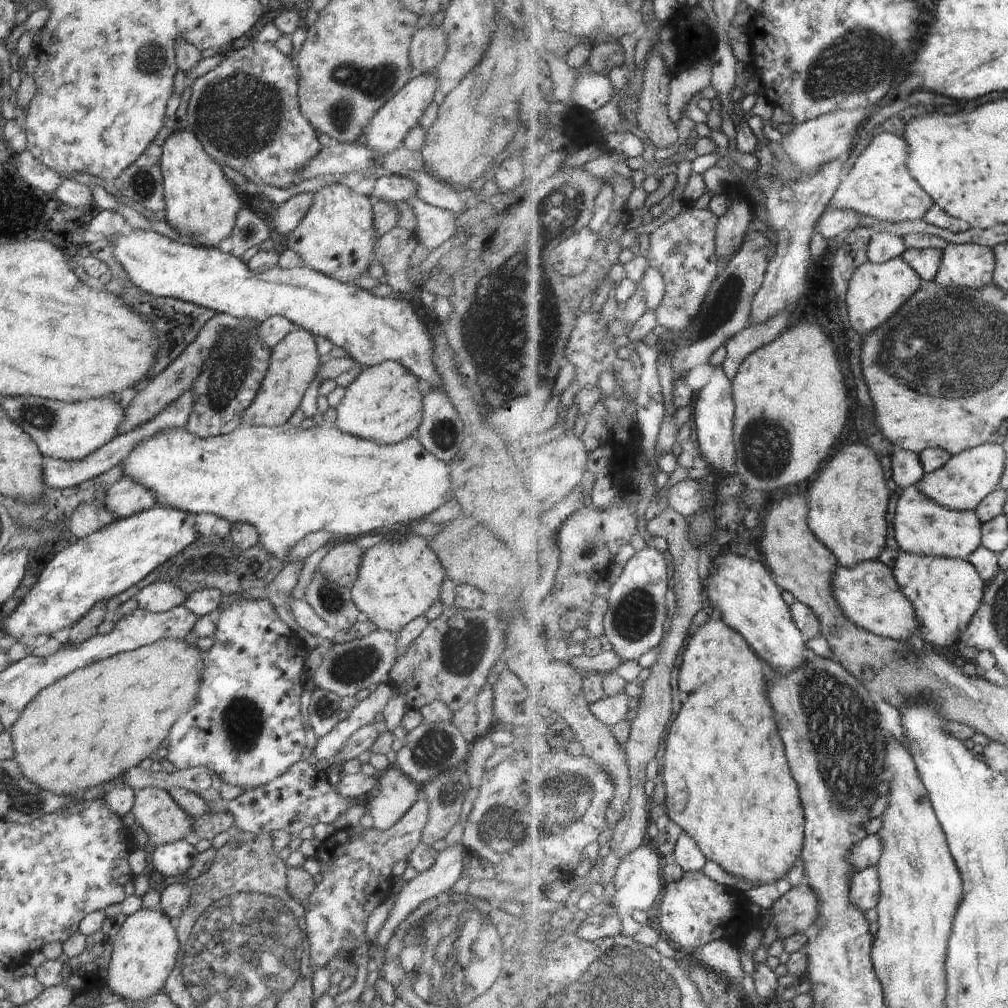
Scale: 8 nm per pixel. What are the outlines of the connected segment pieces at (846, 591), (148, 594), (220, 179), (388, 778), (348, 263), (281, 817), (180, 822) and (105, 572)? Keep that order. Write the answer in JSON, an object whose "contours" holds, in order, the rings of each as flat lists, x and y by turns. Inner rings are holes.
{"contours":[[[880,559,860,562,854,568,838,566,832,588,844,614,870,633,902,641,920,631,916,610,898,583,895,570]],[[154,582,142,588,137,594,138,607,148,612,167,612,179,605,184,605,188,592,184,588,174,586,172,582]],[[188,129,172,132,162,146,160,170,163,176,163,198,166,222,197,246,217,249,218,244,230,237,238,212,240,196,234,184,224,176,220,166,202,148,196,136]],[[395,765,379,772,377,777,379,786,367,804,367,813,374,819,373,828,386,831,419,800,418,792,422,787]],[[338,182,316,190,312,196,312,206,294,232,285,238,285,247,297,253,305,267,338,282,355,284,360,277,368,276,377,240,369,197]],[[298,760,284,774,262,786,240,786,242,793,229,802,228,813,234,818,234,826,244,833,259,834,284,830,293,837,306,826,318,823,334,824,353,802,340,797,329,784,324,771,316,770,308,761]],[[166,789,136,790,130,812,134,815,134,822,148,835,152,847,186,839,192,830,190,817,178,807]],[[156,504,78,539,48,562,26,600,6,620,6,628,2,629,6,641,38,635,52,638,56,632,72,627,100,602,115,599,192,544,199,536,194,529,196,519,192,513]]]}

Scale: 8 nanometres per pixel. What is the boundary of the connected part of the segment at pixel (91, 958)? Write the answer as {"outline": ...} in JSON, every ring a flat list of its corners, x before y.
{"outline":[[123,913,114,917,105,917,100,930,87,937,84,952,80,956,70,958,61,966,62,984,72,988,74,992,72,998,80,994,88,994,93,989,105,988,113,950,113,938,118,935,118,930,126,918]]}

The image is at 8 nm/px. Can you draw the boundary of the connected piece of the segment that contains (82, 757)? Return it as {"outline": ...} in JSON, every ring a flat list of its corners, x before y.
{"outline":[[174,638,166,640,158,640,154,644,150,644,134,651,126,651,106,658,100,662,94,662,86,668,80,668,72,674,54,682,54,684,44,688,29,704,24,711,18,716,18,720,12,724,12,728,8,732,12,738,12,748,14,748,14,759,16,766,20,768,22,776,26,780,30,780,32,784,40,786,46,792,52,792,56,796,74,796,76,792,85,792,88,789,106,784,118,776,122,776,124,772,138,767,143,760,149,758,155,751,158,751,162,742,167,740,170,728,178,721,180,716,184,716,192,704,196,702,198,688,200,688,200,672,202,672,202,664,204,664,205,652,198,650,194,644,186,644,183,640,174,640]]}

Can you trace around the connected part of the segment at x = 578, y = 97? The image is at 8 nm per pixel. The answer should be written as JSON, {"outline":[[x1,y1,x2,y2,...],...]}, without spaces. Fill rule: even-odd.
{"outline":[[599,73,583,75,574,95,574,105,584,110,596,112,606,106,614,96,616,96,616,86,612,84,608,75,604,76]]}

